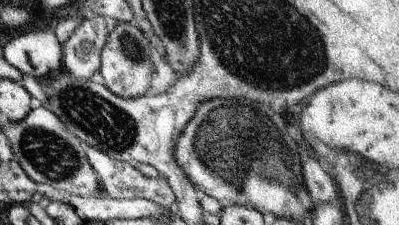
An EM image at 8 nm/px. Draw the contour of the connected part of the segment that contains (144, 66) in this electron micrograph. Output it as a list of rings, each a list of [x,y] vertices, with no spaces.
[[[118,22],[107,35],[99,53],[98,73],[104,80],[103,85],[121,98],[142,95],[149,86],[150,75],[154,72],[154,66],[149,58],[151,46],[137,27],[130,25],[129,22]]]

